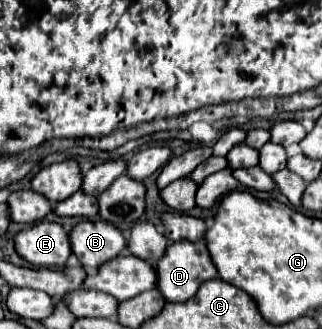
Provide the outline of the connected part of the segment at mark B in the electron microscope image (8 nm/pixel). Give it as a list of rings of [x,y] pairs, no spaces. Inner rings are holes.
[[[86,220],[70,230],[70,244],[84,268],[100,268],[120,256],[128,242],[116,226],[104,220]]]

